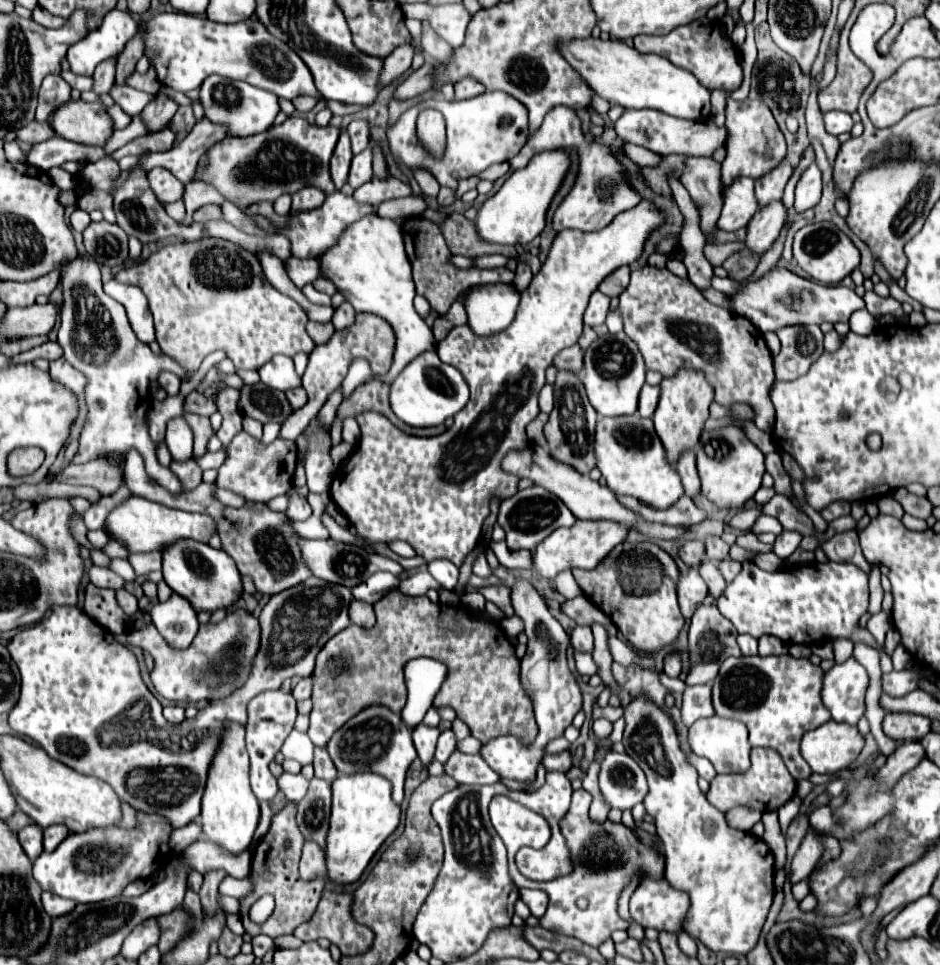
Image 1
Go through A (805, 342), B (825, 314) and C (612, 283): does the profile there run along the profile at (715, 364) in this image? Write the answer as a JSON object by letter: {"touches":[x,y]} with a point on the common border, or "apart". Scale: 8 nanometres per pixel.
{"A":{"touches":[773,368]},"B":{"touches":[747,319]},"C":{"touches":[627,286]}}

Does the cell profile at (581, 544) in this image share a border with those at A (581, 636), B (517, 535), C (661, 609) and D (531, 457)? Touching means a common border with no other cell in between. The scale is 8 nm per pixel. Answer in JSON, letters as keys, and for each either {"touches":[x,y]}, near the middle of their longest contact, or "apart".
{"A":"apart","B":{"touches":[551,533]},"C":{"touches":[600,561]},"D":{"touches":[605,520]}}

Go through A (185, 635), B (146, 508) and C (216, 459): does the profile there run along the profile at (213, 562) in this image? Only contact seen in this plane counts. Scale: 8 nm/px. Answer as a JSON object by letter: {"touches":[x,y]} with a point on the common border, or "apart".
{"A":{"touches":[187,601]},"B":{"touches":[184,540]},"C":"apart"}

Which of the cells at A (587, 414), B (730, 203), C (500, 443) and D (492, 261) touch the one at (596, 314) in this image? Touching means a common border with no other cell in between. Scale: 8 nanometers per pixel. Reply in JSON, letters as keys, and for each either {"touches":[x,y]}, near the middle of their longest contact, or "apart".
{"A":"apart","B":"apart","C":{"touches":[587,306]},"D":"apart"}

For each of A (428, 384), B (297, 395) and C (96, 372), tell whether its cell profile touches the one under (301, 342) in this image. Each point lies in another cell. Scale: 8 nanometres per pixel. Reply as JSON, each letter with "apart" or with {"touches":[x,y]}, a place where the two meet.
{"A":"apart","B":"apart","C":{"touches":[178,361]}}

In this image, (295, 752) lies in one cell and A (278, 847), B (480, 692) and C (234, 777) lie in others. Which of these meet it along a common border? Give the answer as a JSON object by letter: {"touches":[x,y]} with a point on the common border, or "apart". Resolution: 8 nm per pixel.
{"A":"apart","B":{"touches":[310,740]},"C":"apart"}

